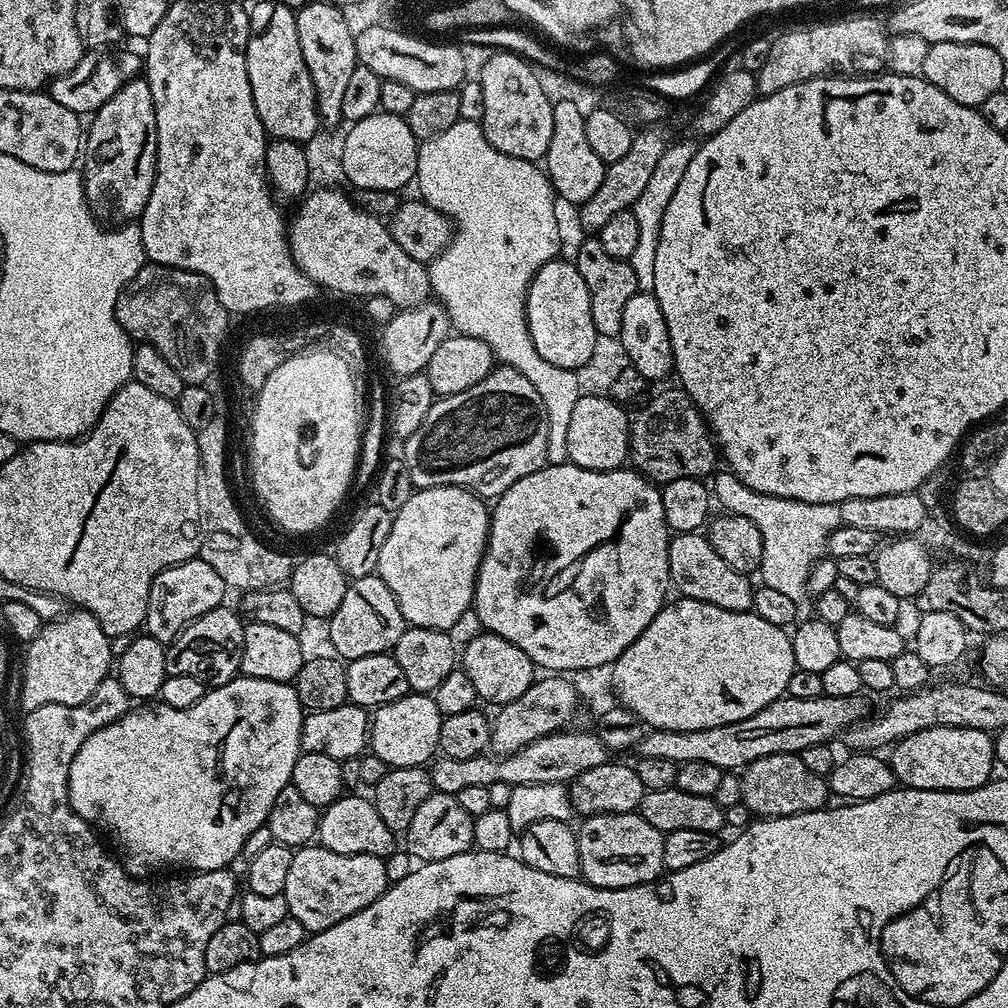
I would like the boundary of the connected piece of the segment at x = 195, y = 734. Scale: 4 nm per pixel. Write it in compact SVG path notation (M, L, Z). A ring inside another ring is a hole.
M243 674L237 675L236 679L222 686L208 688L204 697L186 710L178 710L174 706L166 706L159 702L133 707L110 726L102 726L102 730L90 734L90 738L82 742L78 754L74 754L74 762L70 762L70 782L68 783L70 806L74 806L74 810L86 823L103 833L109 841L112 839L120 847L119 855L122 857L123 866L131 876L148 878L159 873L156 871L164 867L172 868L168 870L194 872L228 868L231 860L234 858L236 860L241 855L243 847L246 846L246 840L259 827L267 825L270 806L274 806L274 798L278 798L278 794L282 794L282 790L291 785L294 762L298 762L301 754L300 735L305 715L306 709L300 705L298 694L291 683L274 682L266 678L250 678Z

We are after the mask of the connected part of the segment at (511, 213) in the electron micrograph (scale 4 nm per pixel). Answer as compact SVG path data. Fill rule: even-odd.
M460 119L450 130L438 134L438 138L430 138L419 145L414 184L420 187L419 199L446 214L454 225L448 249L427 265L435 299L448 311L449 325L461 336L481 340L501 365L518 370L522 378L530 378L548 415L548 463L568 463L566 430L582 394L578 378L573 369L554 366L554 362L546 362L546 358L534 350L524 309L534 274L546 262L557 259L559 252L556 251L560 248L560 220L556 217L558 197L552 191L547 171L539 163L502 154L502 150L490 146L480 123Z

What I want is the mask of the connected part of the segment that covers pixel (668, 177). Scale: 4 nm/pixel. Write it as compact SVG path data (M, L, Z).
M692 140L669 143L662 158L658 158L658 166L652 171L647 185L642 189L642 195L638 197L638 202L634 202L630 209L634 218L638 218L638 247L634 249L630 263L634 270L634 278L638 278L638 289L641 292L651 292L654 286L654 254L658 254L662 218L666 214L666 206L670 206L670 198L674 198L674 190L678 190L678 182L682 182L682 174L686 174L686 166L690 166L694 158L697 147L697 141Z

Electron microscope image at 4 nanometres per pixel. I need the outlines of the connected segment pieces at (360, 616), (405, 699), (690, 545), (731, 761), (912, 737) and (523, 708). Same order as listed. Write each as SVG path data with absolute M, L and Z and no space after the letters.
M373 574L349 583L338 610L334 610L326 627L328 640L332 643L331 651L347 662L354 658L366 658L366 654L391 653L398 638L402 638L406 625L394 594L390 594L390 586L386 586L380 576Z
M409 694L375 709L370 716L370 752L382 758L389 768L419 768L437 755L442 717L435 699L428 694Z
M677 532L668 541L668 561L671 587L676 588L681 597L698 602L710 602L714 606L722 606L722 610L746 612L752 606L754 584L743 572L734 570L734 566L726 566L726 562L714 546L710 546L707 535L700 532Z
M787 694L770 702L758 714L742 722L726 726L710 726L710 730L662 730L645 731L638 745L640 756L646 758L670 758L677 766L686 762L710 762L725 770L744 770L755 760L767 756L781 756L783 752L799 754L806 746L828 744L839 737L849 726L864 719L863 695L850 698L794 698Z
M923 728L920 732L900 737L891 749L891 752L892 756L890 755L890 763L892 766L892 772L903 787L917 788L918 790L935 790L936 792L969 792L970 790L974 790L978 786L982 786L983 784L988 783L989 780L993 779L994 772L992 772L992 766L994 767L997 763L993 737L982 730L970 730L969 728Z
M556 674L545 677L533 681L525 694L497 709L498 714L492 720L491 742L488 747L493 755L509 756L542 736L561 731L577 706L580 706L578 694L567 677Z

